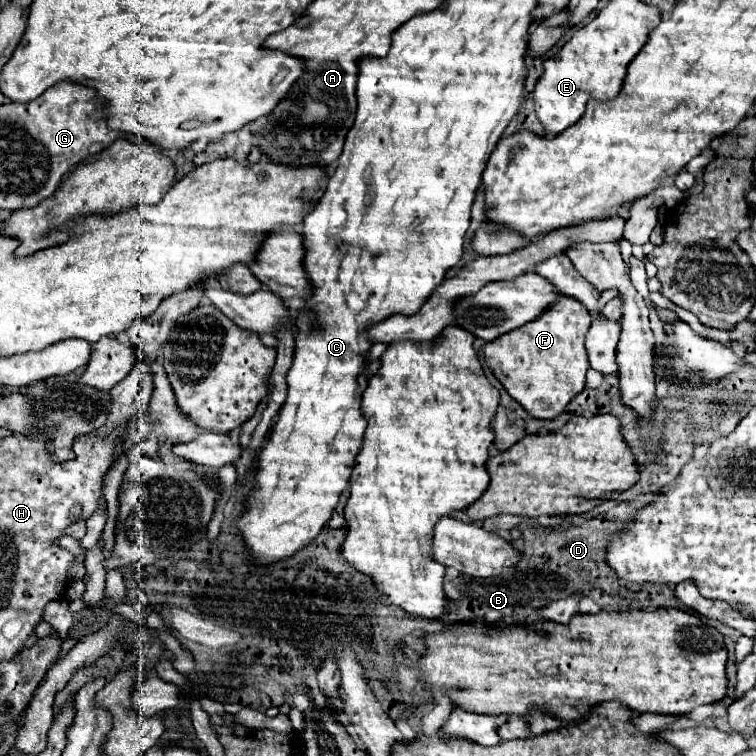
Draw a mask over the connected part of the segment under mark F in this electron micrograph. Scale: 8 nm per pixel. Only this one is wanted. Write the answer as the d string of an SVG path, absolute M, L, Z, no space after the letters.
M561 296L555 306L551 306L545 314L541 314L537 320L515 328L513 332L483 344L483 354L487 366L493 370L497 380L505 386L511 398L515 398L533 418L539 420L553 420L559 414L565 412L567 404L585 388L585 374L589 370L589 360L585 352L585 334L591 324L591 314L587 308L583 308L581 302Z

